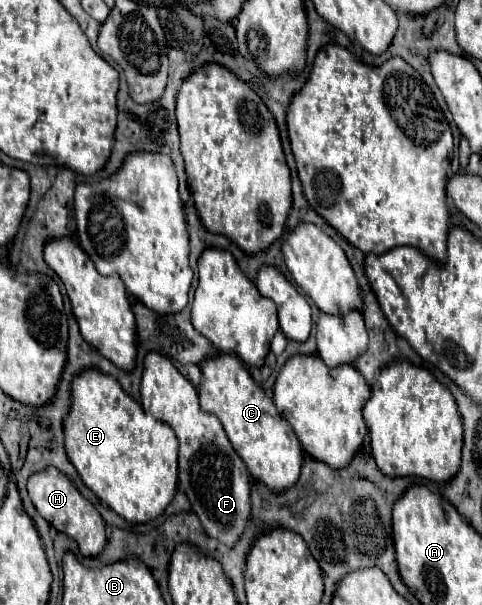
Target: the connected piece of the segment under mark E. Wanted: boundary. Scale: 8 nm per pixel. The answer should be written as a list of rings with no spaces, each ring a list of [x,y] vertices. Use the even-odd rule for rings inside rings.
[[[87,369],[87,373],[79,373],[79,377],[71,381],[71,409],[63,421],[63,431],[67,457],[73,461],[83,483],[125,521],[147,523],[159,517],[171,503],[178,485],[177,437],[167,423],[145,415],[143,407],[121,389],[115,377]]]

